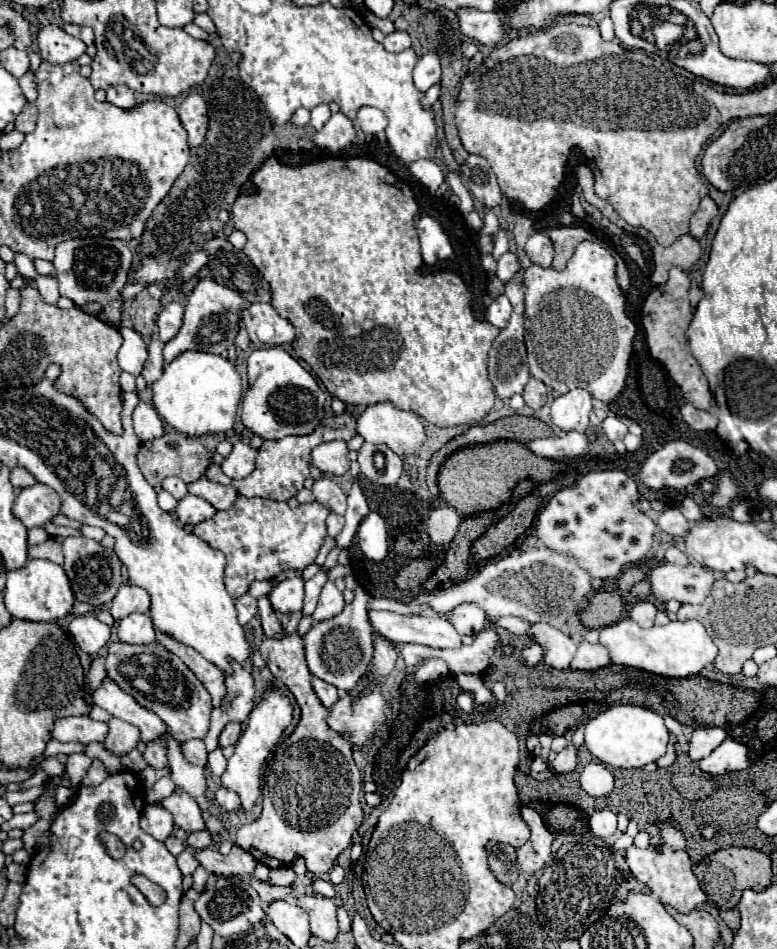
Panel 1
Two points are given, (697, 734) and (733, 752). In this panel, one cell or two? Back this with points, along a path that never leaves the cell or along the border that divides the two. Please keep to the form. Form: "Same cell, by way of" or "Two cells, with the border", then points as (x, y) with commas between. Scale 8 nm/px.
Two cells, with the border (697, 762), (704, 759), (704, 757), (708, 757), (708, 755), (711, 755), (712, 751), (714, 751), (714, 749), (717, 749), (727, 739), (728, 736)

